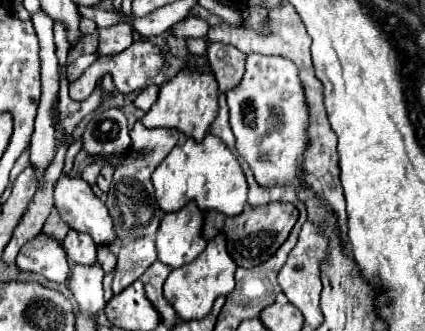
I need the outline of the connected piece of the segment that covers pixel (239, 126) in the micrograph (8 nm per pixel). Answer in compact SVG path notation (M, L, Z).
M249 54L243 80L227 92L229 122L239 142L237 152L247 160L259 184L303 184L301 154L307 144L307 108L297 66L283 56Z

